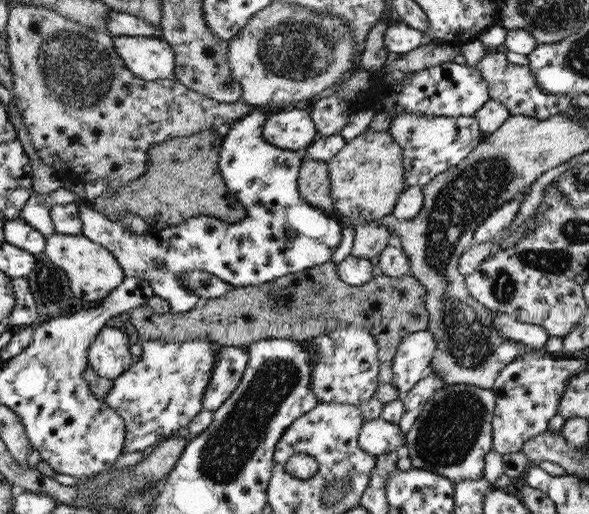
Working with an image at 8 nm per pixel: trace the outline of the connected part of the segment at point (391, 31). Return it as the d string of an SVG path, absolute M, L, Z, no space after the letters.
M398 18L393 19L393 21L388 21L386 26L385 47L387 47L391 53L396 53L400 56L417 49L417 47L425 43L423 32L407 26Z

